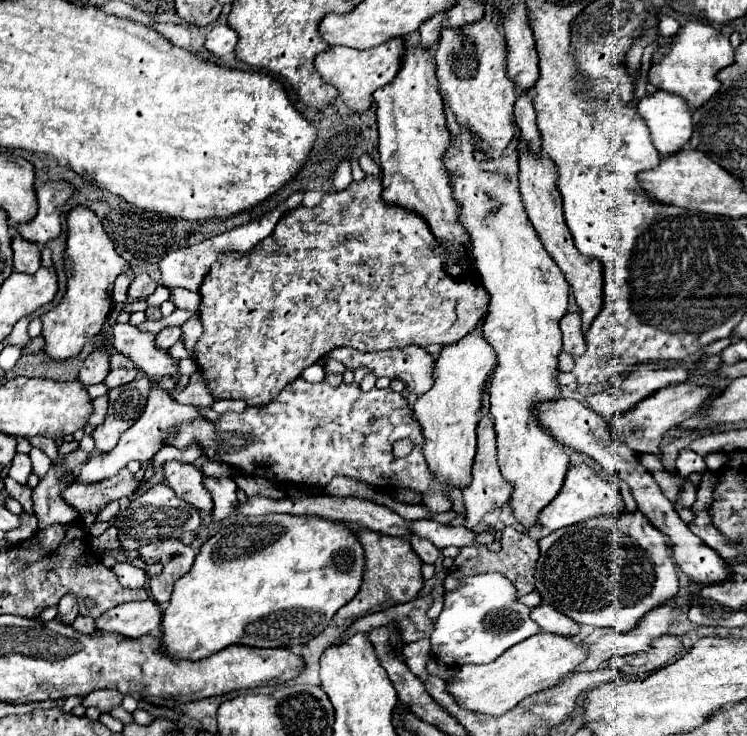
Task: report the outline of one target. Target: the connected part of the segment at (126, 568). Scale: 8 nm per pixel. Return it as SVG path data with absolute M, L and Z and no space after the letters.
M122 560L114 566L114 572L118 576L118 582L124 588L142 588L146 584L146 572L142 568L132 566L128 560Z

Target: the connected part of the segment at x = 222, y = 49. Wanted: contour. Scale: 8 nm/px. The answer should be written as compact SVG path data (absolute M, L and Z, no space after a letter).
M222 24L222 26L216 26L208 32L206 36L206 42L204 42L204 48L208 52L212 52L214 56L224 56L224 54L230 54L234 52L234 46L238 42L238 34L228 26L228 24Z

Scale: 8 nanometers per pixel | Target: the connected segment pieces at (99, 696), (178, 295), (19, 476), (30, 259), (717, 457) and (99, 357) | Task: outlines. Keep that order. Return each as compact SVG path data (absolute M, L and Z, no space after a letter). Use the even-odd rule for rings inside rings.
M94 690L90 696L86 696L86 708L94 706L102 714L108 714L114 706L122 704L122 694L116 690Z
M172 288L172 292L170 292L170 300L172 300L178 308L198 310L200 294L198 294L198 292L190 292L190 290L186 290L186 288Z
M16 454L16 456L14 456L14 462L12 462L10 470L8 470L8 476L14 478L18 484L26 486L30 472L32 472L30 456L28 456L28 454Z
M16 230L12 232L12 250L14 250L14 268L24 274L34 274L40 264L40 248L24 240Z
M714 452L714 454L708 454L706 456L706 468L710 470L710 472L720 472L722 470L722 466L726 464L726 456L724 454L718 454L718 452Z
M100 344L100 348L86 358L84 366L80 368L78 380L84 386L100 384L100 382L104 382L104 378L106 378L108 372L110 372L110 352L108 352L106 344Z

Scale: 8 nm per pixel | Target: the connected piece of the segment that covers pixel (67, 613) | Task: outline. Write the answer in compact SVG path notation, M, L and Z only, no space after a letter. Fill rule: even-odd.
M68 594L60 600L58 604L58 620L72 626L72 622L76 620L78 616L78 602L76 602L76 596L74 594Z

